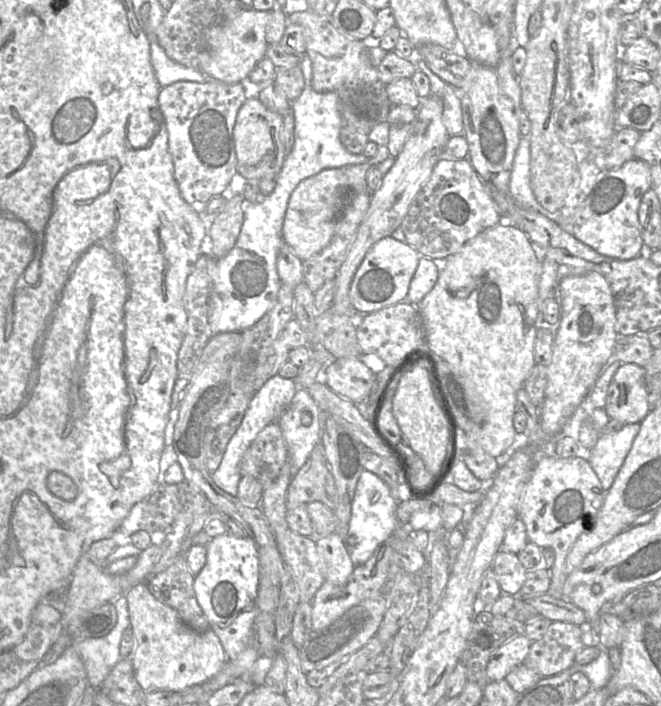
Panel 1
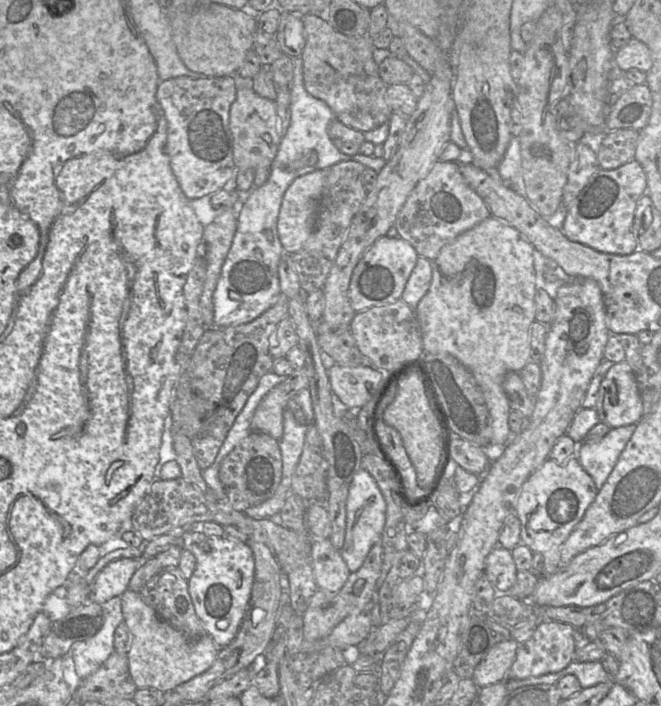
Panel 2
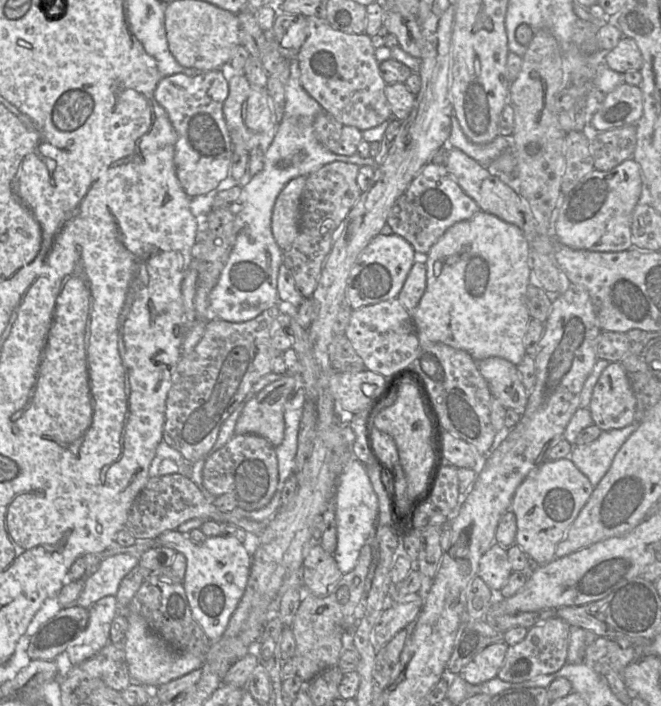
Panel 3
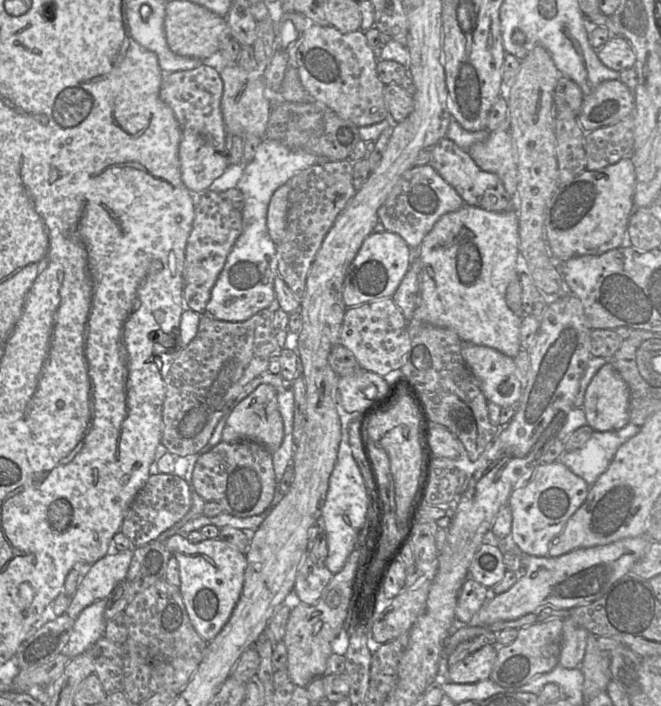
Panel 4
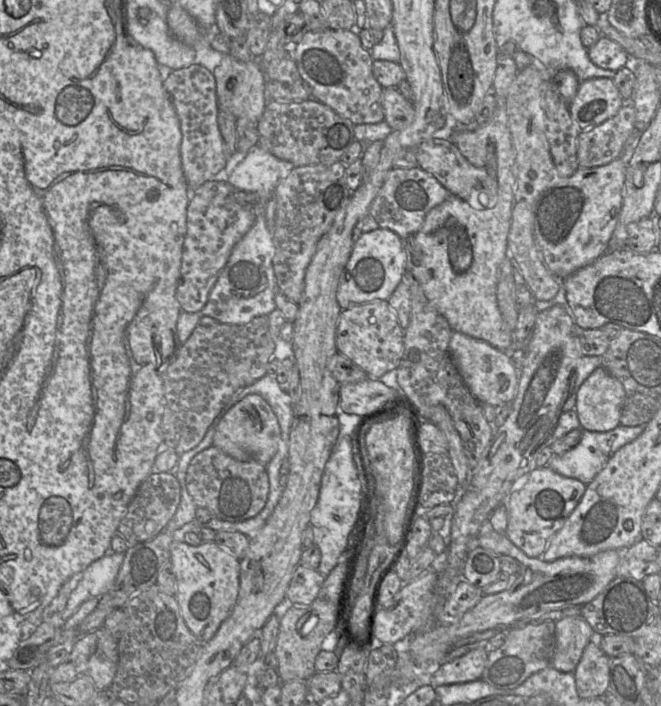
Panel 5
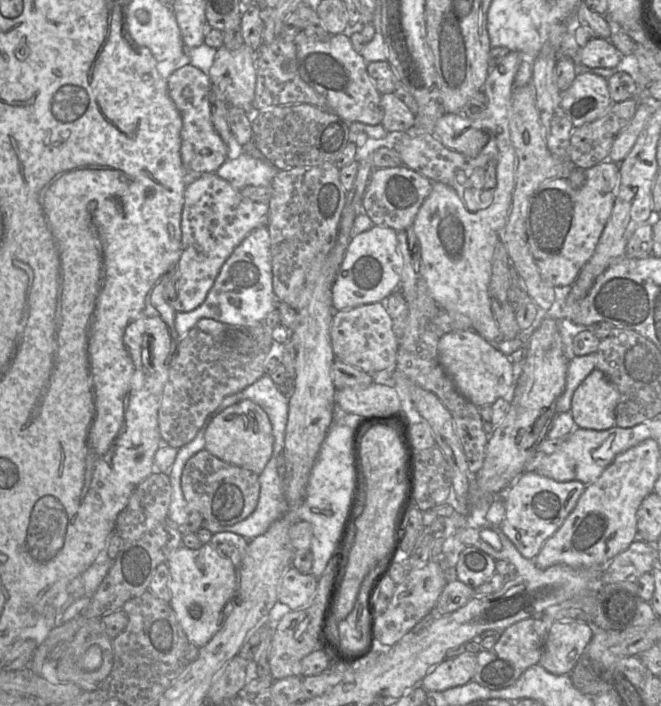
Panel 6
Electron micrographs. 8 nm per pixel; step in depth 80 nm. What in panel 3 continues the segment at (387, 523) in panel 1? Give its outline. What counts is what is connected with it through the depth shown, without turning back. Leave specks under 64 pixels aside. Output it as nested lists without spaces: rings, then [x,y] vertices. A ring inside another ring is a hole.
[[[353,456],[338,478],[335,491],[335,519],[337,547],[333,557],[342,574],[349,573],[357,564],[362,547],[374,537],[378,517],[378,498],[366,469]]]

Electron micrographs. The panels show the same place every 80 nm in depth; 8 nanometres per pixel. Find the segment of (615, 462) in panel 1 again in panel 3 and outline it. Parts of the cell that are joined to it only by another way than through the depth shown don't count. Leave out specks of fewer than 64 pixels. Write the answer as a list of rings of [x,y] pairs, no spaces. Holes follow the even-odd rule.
[[[632,423],[621,429],[602,431],[595,441],[574,446],[568,458],[596,487],[610,469],[621,446],[638,425],[639,423]]]

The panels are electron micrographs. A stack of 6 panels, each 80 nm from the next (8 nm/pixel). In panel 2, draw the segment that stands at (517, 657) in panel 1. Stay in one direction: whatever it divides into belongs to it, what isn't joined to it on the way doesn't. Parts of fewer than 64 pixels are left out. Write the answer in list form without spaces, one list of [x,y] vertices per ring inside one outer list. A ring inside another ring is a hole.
[[[509,639],[496,644],[474,670],[472,681],[478,688],[504,682],[515,661],[519,643]]]

